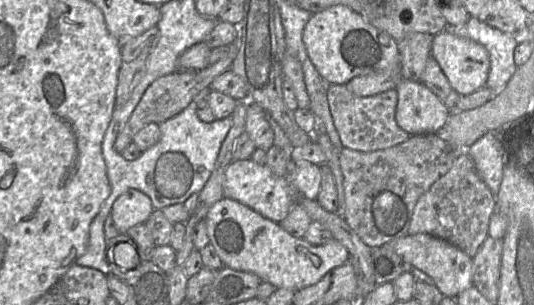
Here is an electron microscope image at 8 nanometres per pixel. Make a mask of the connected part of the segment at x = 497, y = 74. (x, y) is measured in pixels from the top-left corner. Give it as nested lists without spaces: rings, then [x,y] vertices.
[[[472,16],[465,24],[447,26],[446,30],[486,48],[490,61],[486,87],[495,95],[501,93],[517,69],[514,62],[516,40]]]

